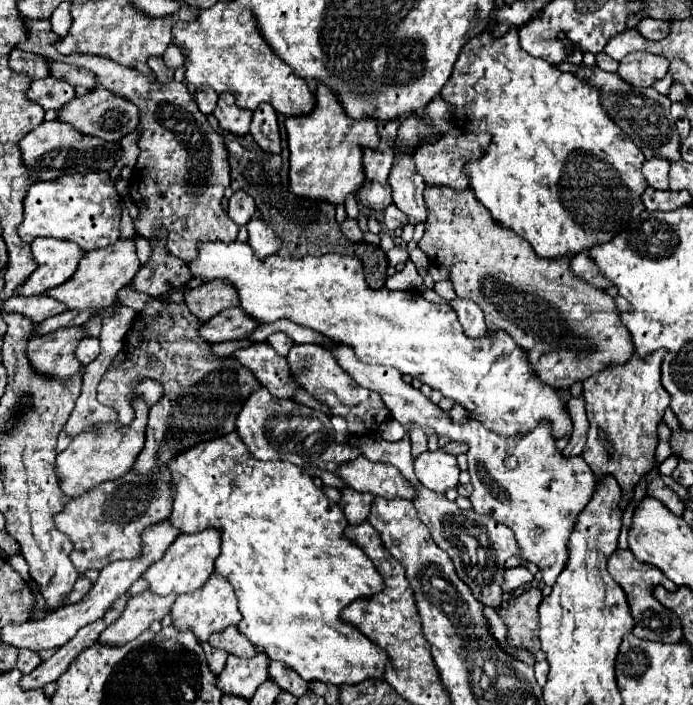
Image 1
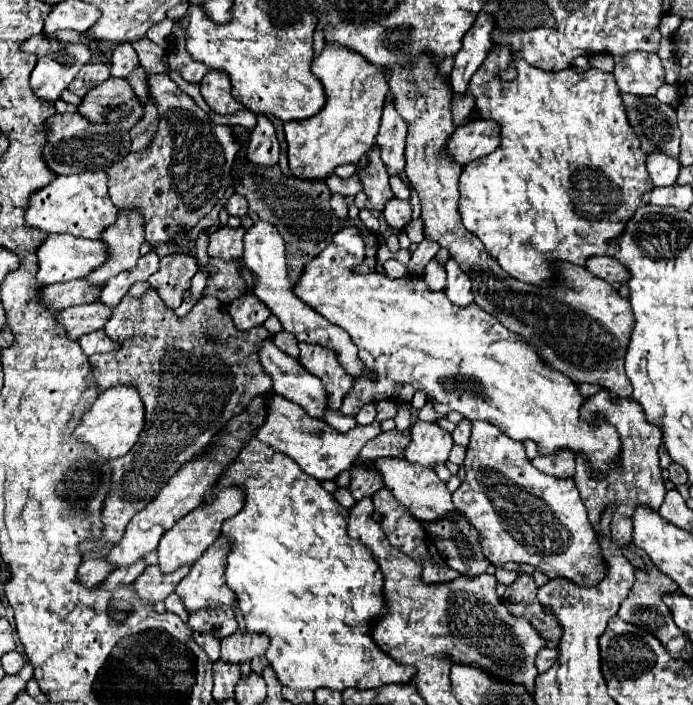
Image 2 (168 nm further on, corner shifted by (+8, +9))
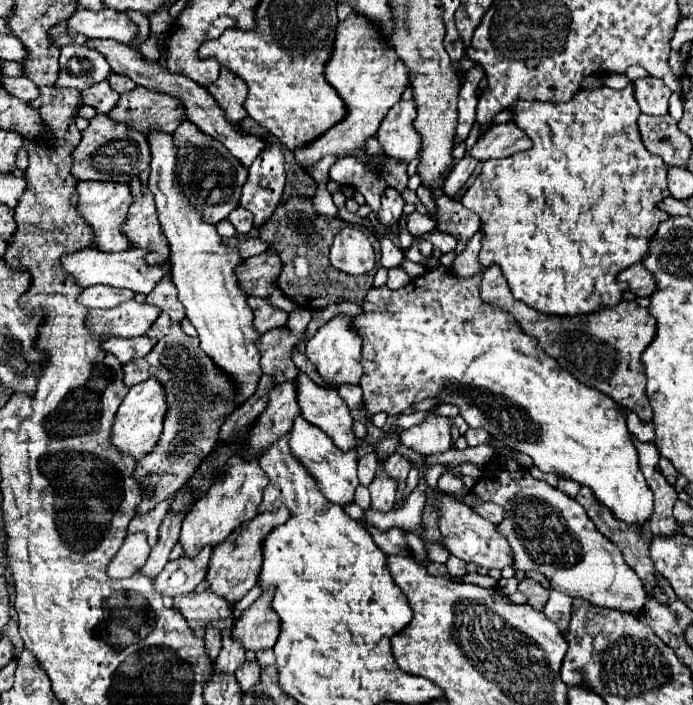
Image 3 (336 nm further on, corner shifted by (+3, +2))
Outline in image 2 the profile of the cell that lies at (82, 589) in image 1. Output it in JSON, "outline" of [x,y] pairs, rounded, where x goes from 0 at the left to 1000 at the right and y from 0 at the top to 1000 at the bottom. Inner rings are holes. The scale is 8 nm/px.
{"outline":[[[134,791],[134,794],[123,794],[114,803],[114,826],[123,831],[143,831],[146,826],[154,823],[154,814],[163,811],[166,800],[157,797],[154,791]]]}

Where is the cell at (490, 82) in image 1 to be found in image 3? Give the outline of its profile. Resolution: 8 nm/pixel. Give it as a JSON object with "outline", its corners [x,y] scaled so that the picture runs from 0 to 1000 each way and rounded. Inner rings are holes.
{"outline":[[[912,118],[895,129],[880,126],[880,123],[863,123],[863,126],[837,126],[823,143],[817,146],[797,146],[797,143],[747,143],[747,149],[742,149],[742,155],[733,155],[733,160],[739,160],[739,172],[759,186],[759,191],[768,197],[768,209],[762,214],[736,220],[730,226],[710,226],[696,231],[696,243],[693,248],[684,254],[684,260],[672,268],[672,274],[664,279],[664,288],[678,296],[681,302],[687,302],[693,308],[693,325],[696,330],[701,330],[701,336],[696,336],[696,356],[693,356],[693,373],[696,379],[704,379],[710,373],[724,379],[724,387],[742,416],[745,424],[756,427],[759,433],[791,444],[791,447],[837,447],[837,444],[857,444],[866,435],[883,435],[898,424],[898,416],[906,410],[903,401],[889,399],[889,390],[921,373],[935,353],[935,342],[938,336],[947,330],[949,316],[955,311],[961,311],[964,305],[949,296],[949,285],[955,285],[958,279],[964,279],[964,265],[961,265],[961,231],[955,228],[955,223],[947,223],[941,217],[932,214],[932,209],[926,206],[924,189],[921,189],[921,177],[918,169],[924,163],[924,152],[915,143],[915,126]]]}

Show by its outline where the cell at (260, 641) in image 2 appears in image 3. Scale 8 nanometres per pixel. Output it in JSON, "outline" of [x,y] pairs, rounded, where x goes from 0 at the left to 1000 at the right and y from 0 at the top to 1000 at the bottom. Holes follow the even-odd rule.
{"outline":[[[390,838],[372,847],[349,872],[341,878],[335,889],[335,906],[349,912],[355,923],[378,923],[392,921],[401,898],[404,898],[404,878],[390,864],[392,844]]]}

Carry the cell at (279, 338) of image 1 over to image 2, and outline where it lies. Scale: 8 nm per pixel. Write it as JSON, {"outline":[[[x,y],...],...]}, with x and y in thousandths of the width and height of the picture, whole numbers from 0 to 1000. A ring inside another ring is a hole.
{"outline":[[[403,471],[403,474],[397,474],[394,485],[397,485],[408,499],[417,499],[423,508],[431,508],[431,491],[429,491],[429,479],[423,479],[423,474],[417,474],[417,471]]]}

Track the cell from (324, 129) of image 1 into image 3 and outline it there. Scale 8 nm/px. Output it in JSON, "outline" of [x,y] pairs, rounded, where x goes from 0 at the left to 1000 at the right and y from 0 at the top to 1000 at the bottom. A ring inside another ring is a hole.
{"outline":[[[505,18],[502,27],[488,35],[479,78],[468,98],[468,109],[494,138],[499,166],[496,172],[476,180],[468,191],[424,214],[427,231],[439,243],[453,237],[468,220],[514,223],[514,217],[525,211],[528,200],[534,194],[543,194],[545,180],[557,166],[560,155],[577,143],[577,135],[589,123],[589,98],[583,95],[583,89],[571,81],[569,70],[551,58],[540,35],[534,35],[517,18]]]}

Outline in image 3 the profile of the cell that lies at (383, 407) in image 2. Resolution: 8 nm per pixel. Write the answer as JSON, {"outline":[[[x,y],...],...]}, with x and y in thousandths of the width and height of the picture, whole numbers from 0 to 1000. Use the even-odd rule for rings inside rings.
{"outline":[[[623,589],[600,606],[577,609],[574,617],[586,634],[597,637],[600,643],[606,643],[612,648],[620,648],[620,645],[641,643],[649,637],[649,631],[652,631],[649,603],[652,603],[652,594]]]}

